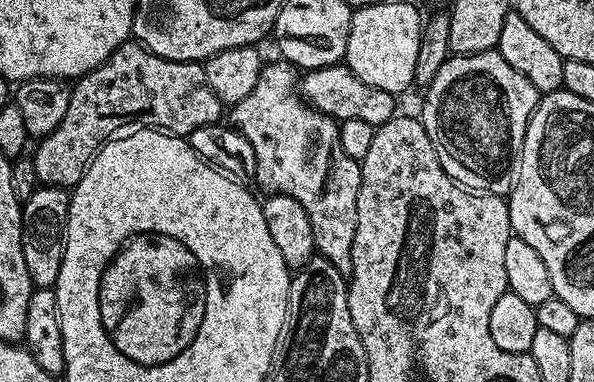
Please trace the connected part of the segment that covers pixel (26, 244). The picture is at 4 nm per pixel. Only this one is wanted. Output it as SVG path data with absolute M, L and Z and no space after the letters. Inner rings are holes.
M39 185L33 195L29 195L29 199L22 202L21 251L25 255L25 271L29 271L29 279L36 289L52 288L57 283L57 275L61 275L70 206L71 193L56 185Z

